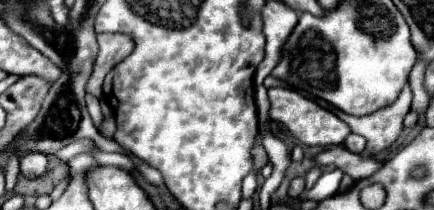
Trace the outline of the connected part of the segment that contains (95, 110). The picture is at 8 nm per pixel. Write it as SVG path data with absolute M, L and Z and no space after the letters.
M86 94L86 106L88 106L88 112L90 116L94 118L94 126L100 130L102 128L102 112L100 112L100 104L98 104L98 98L92 96L92 94Z

